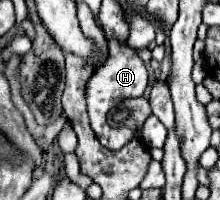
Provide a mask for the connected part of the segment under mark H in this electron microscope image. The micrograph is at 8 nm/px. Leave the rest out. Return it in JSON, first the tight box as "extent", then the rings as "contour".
{"extent":[86,40,148,150],"contour":[[[108,40],[108,50],[110,50],[112,58],[108,58],[108,62],[104,66],[100,66],[100,70],[96,70],[86,84],[86,106],[88,106],[90,126],[102,146],[109,150],[119,150],[136,136],[136,132],[130,130],[128,126],[110,126],[108,112],[114,110],[114,106],[118,108],[124,100],[138,98],[144,94],[144,90],[148,86],[148,70],[144,66],[144,62],[138,58],[136,50],[132,50],[130,46],[122,46],[116,40]]]}

